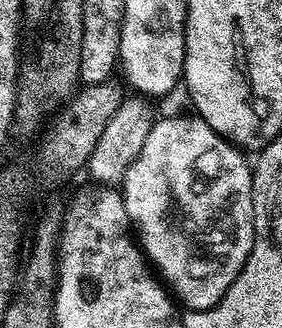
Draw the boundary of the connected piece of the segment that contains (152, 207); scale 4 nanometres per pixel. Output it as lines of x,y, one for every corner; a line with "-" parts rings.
162,120
155,121
154,127
152,128
152,132
150,133
150,138
148,140
144,140
144,148
140,148
140,156
136,156
136,160
132,160
132,164
128,168
128,172
124,177
122,177
122,181
120,183
120,192
126,200
126,211
128,212
128,216
132,220
132,230
136,235
137,241
140,243
140,249
143,254
146,255
151,267
156,268
157,273
160,275
161,281
165,283
167,287
177,297
180,299
182,297
181,305
190,310
205,310
208,306
215,306
216,303
224,296
224,292
228,292
228,288
230,287
230,283
236,280
236,276
239,272
244,268
244,264
246,263
246,255
249,250
252,248
252,244
254,243
254,209
252,208
252,180
254,179
253,173
248,169
248,162
246,166
246,158
247,155
245,153
240,152
239,147
229,143
225,138
217,137
213,130
209,129
205,122
201,120
193,120
194,122
162,122

